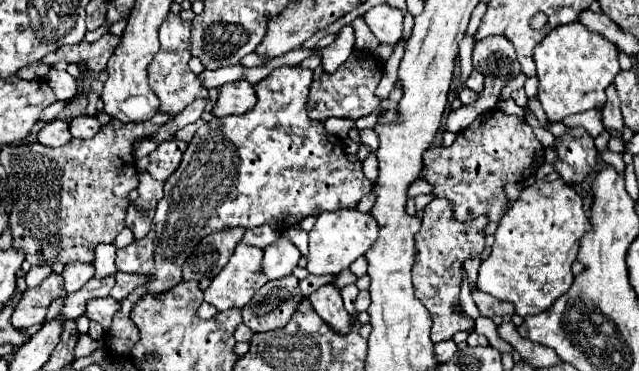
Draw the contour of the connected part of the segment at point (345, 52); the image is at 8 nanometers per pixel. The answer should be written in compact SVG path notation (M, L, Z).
M351 25L343 27L337 41L331 43L329 47L319 49L321 53L321 67L325 73L335 73L339 69L339 65L343 65L347 61L347 57L353 51L353 41L355 41L355 31Z

